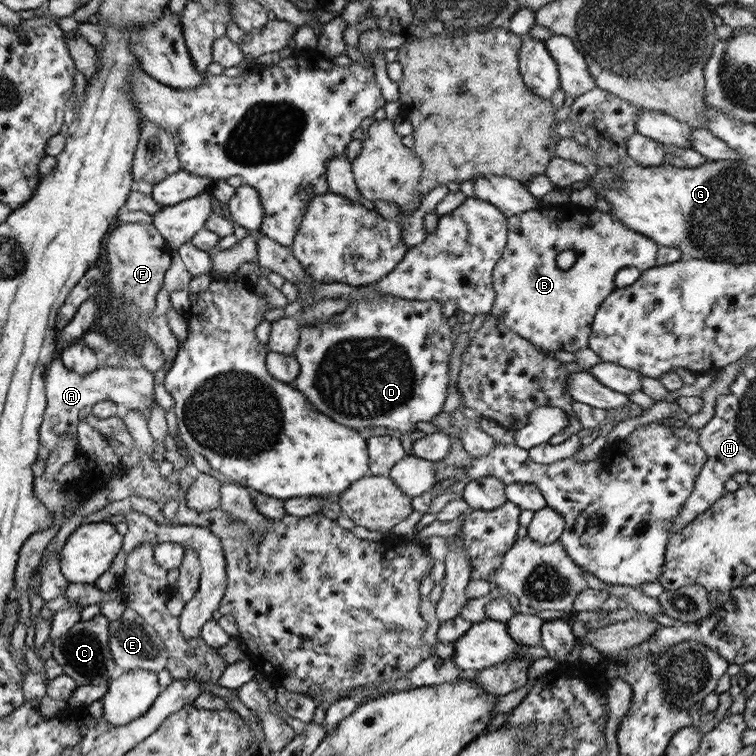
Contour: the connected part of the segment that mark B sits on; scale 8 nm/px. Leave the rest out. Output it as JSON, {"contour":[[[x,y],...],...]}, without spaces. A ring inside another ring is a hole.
{"contour":[[[559,206],[555,208],[531,209],[507,219],[506,243],[491,272],[491,287],[495,294],[494,304],[489,314],[495,315],[505,326],[528,340],[533,346],[539,346],[549,354],[556,356],[560,351],[575,353],[587,347],[590,324],[601,302],[613,292],[613,278],[617,270],[633,266],[639,271],[655,266],[658,244],[642,234],[637,234],[623,226],[610,212],[597,212],[599,218],[593,224],[577,224],[573,214],[563,218]],[[563,250],[571,250],[575,255],[573,264],[566,270],[555,265],[555,256]]]}

